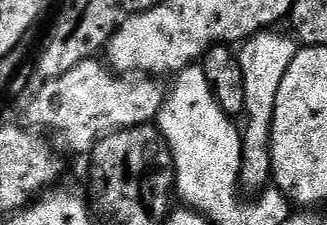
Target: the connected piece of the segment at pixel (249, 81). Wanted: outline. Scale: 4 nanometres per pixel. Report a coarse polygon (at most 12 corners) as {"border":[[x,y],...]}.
{"border":[[257,33],[238,53],[246,87],[239,186],[272,181],[275,98],[298,43]]}

